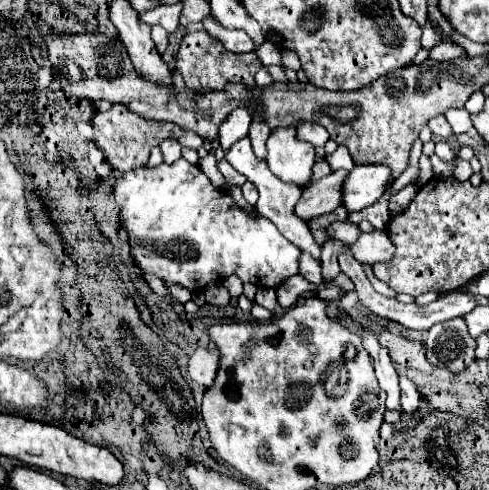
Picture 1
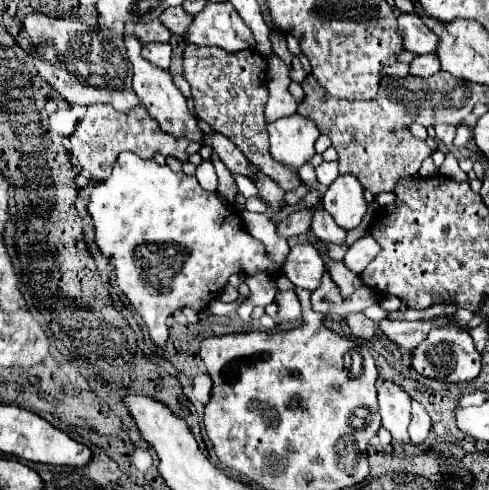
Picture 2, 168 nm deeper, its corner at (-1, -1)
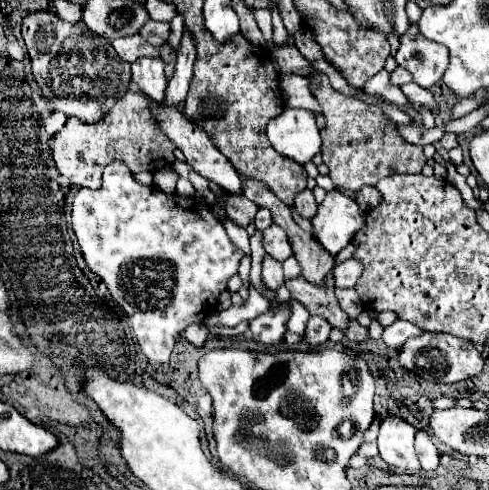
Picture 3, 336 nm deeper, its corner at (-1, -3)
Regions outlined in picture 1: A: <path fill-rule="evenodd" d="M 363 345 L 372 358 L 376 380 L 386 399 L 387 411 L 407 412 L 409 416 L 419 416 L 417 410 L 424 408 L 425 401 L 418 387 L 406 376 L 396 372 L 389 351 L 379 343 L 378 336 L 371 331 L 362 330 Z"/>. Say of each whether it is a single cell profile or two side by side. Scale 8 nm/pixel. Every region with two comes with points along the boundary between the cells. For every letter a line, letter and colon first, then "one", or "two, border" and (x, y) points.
A: two, border (400, 375), (400, 401), (401, 407), (404, 410)

